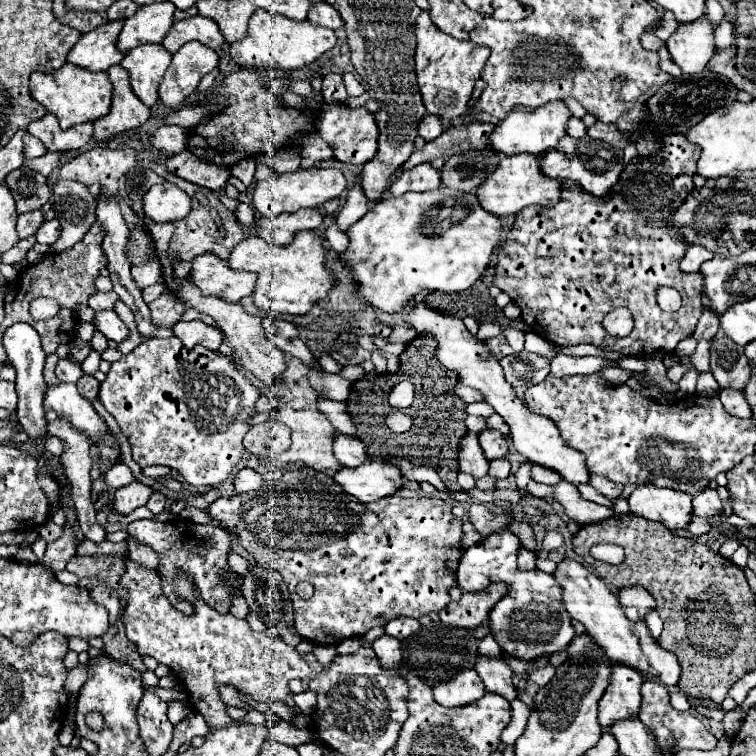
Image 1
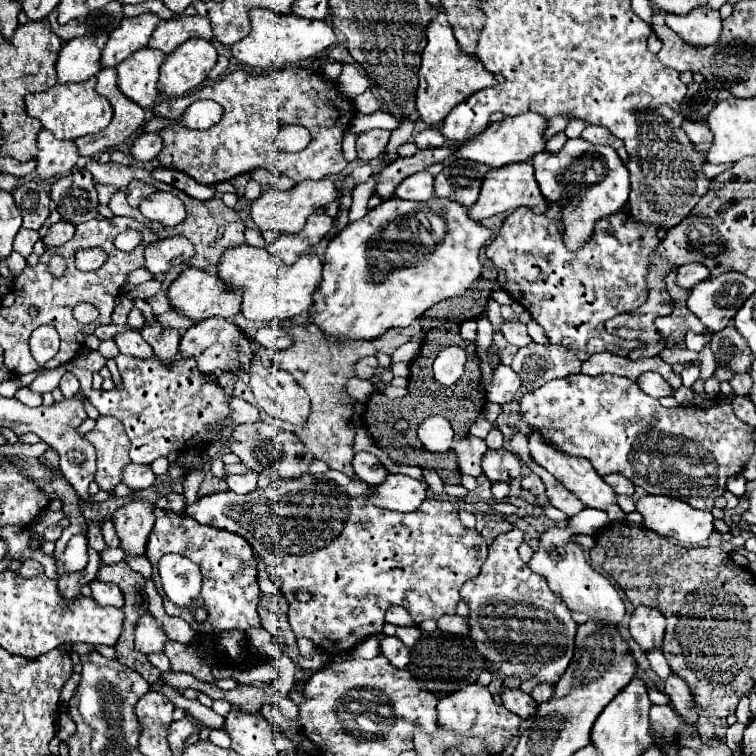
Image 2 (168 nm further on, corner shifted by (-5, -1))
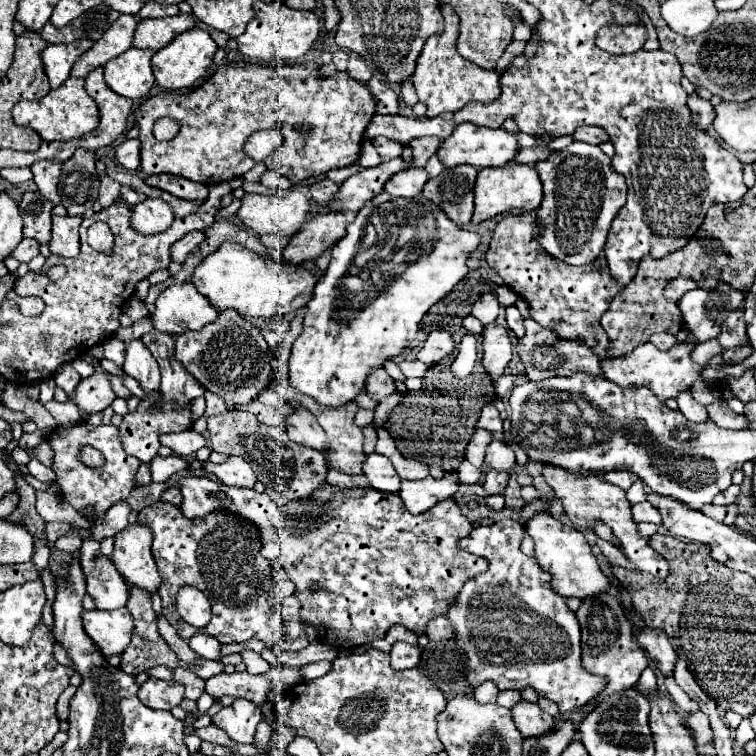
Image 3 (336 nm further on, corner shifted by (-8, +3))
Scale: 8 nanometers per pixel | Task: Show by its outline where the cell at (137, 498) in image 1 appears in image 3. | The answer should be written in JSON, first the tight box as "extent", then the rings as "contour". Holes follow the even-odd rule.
{"extent":[112,522,162,594],"contour":[[[136,522],[130,528],[116,534],[114,538],[116,544],[114,544],[112,562],[126,580],[128,590],[140,588],[146,594],[158,592],[162,580],[150,552],[152,530]]]}

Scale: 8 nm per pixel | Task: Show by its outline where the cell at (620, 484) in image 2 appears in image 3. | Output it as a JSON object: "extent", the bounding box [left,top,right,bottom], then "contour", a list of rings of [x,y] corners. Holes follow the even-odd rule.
{"extent":[604,470,638,490],"contour":[[[624,470],[624,472],[608,472],[608,474],[604,474],[604,480],[622,488],[622,490],[628,490],[638,480],[638,476]]]}

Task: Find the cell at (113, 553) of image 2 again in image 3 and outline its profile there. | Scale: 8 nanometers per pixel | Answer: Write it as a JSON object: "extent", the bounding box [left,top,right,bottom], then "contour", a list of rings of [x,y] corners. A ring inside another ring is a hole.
{"extent":[80,540,128,610],"contour":[[[84,540],[80,550],[80,566],[86,578],[86,592],[94,600],[96,608],[112,610],[126,606],[128,590],[124,590],[124,580],[116,574],[112,560],[100,556],[100,544],[96,540]]]}

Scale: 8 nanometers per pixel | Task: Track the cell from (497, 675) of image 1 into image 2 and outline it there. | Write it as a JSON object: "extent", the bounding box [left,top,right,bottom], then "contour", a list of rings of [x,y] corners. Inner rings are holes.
{"extent":[501,686,537,718],"contour":[[[501,686],[501,700],[503,700],[503,706],[507,710],[519,714],[521,718],[529,718],[537,710],[537,702],[529,694],[525,694],[521,688]]]}

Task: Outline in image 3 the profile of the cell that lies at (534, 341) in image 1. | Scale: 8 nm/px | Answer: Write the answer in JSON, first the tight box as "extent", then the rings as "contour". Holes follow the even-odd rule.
{"extent":[506,306,524,338],"contour":[[[508,306],[508,308],[506,308],[506,320],[508,320],[510,330],[512,330],[518,338],[522,338],[522,336],[524,336],[524,320],[522,320],[522,314],[518,312],[516,306]]]}

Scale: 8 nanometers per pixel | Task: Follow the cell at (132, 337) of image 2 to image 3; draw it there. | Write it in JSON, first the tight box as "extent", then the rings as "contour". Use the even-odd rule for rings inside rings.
{"extent":[122,340,160,394],"contour":[[[140,340],[126,342],[126,362],[122,370],[138,380],[140,388],[146,394],[154,394],[160,388],[160,370],[156,366],[156,360],[148,350],[144,350],[144,344]]]}

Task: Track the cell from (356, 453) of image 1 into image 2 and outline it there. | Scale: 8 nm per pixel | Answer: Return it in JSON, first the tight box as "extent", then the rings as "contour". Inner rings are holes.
{"extent":[351,452,389,486],"contour":[[[357,452],[357,454],[353,456],[353,462],[351,462],[351,464],[353,464],[353,470],[355,470],[357,478],[363,480],[363,482],[367,482],[367,484],[371,484],[371,486],[375,486],[377,482],[385,480],[385,476],[389,474],[389,472],[379,464],[377,456],[373,456],[373,454],[369,454],[369,452]]]}

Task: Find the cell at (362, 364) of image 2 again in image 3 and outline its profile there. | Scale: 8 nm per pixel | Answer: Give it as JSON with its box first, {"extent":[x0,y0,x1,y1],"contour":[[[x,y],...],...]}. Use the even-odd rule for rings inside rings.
{"extent":[366,368,396,402],"contour":[[[380,368],[380,370],[374,370],[374,372],[368,376],[366,392],[368,392],[368,396],[370,396],[372,400],[380,402],[382,398],[386,398],[386,396],[390,396],[390,394],[396,392],[396,384],[394,384],[394,380],[386,374],[386,370]]]}

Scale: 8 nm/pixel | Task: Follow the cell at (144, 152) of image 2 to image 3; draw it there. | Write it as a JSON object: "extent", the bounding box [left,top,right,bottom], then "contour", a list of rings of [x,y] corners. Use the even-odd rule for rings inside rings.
{"extent":[116,140,140,172],"contour":[[[124,140],[116,148],[116,160],[120,166],[124,166],[130,172],[138,170],[138,166],[140,166],[140,142],[138,140]]]}

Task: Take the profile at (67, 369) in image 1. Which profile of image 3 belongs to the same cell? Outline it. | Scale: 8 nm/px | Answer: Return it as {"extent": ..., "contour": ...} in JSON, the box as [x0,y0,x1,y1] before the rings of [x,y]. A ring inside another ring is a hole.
{"extent":[54,364,80,394],"contour":[[[64,364],[56,370],[54,380],[56,380],[56,386],[60,386],[66,394],[72,394],[80,382],[80,374],[72,368],[72,364]]]}

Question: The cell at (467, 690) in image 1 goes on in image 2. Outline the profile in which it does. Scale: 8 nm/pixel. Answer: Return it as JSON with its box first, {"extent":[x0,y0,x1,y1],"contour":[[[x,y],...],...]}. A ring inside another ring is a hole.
{"extent":[437,684,521,754],"contour":[[[467,684],[463,690],[441,698],[437,704],[437,716],[439,716],[439,726],[447,730],[485,738],[485,744],[489,746],[491,754],[503,752],[509,740],[519,732],[519,724],[521,724],[521,718],[517,718],[517,714],[505,710],[503,706],[497,706],[493,702],[489,686],[481,686],[481,684]]]}

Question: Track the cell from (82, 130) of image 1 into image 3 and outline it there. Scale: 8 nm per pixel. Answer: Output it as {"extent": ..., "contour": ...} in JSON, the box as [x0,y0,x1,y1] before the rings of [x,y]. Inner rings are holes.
{"extent":[30,162,60,206],"contour":[[[36,162],[36,166],[30,168],[34,172],[34,182],[40,194],[52,202],[52,206],[60,204],[60,196],[56,192],[56,184],[60,178],[60,164],[50,164],[50,162]]]}

